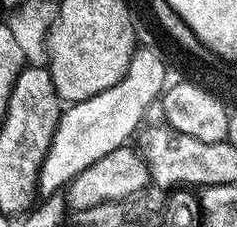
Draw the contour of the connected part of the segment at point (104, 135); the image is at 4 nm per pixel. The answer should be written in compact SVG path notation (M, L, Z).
M136 47L125 74L116 84L109 86L109 90L101 90L101 94L93 94L93 98L85 98L76 104L67 104L60 111L49 154L45 154L45 162L41 162L40 197L62 193L81 170L93 166L93 162L105 158L105 154L113 154L113 150L124 147L130 141L127 139L140 131L147 107L160 99L164 89L162 74L169 69L163 62L164 57L158 54L151 48Z

